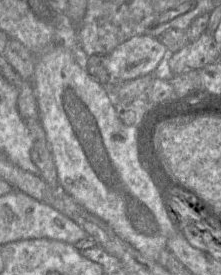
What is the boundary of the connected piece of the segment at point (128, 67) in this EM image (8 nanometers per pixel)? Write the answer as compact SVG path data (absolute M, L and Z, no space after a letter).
M145 33L132 37L104 55L104 66L111 82L122 82L160 71L166 46Z

